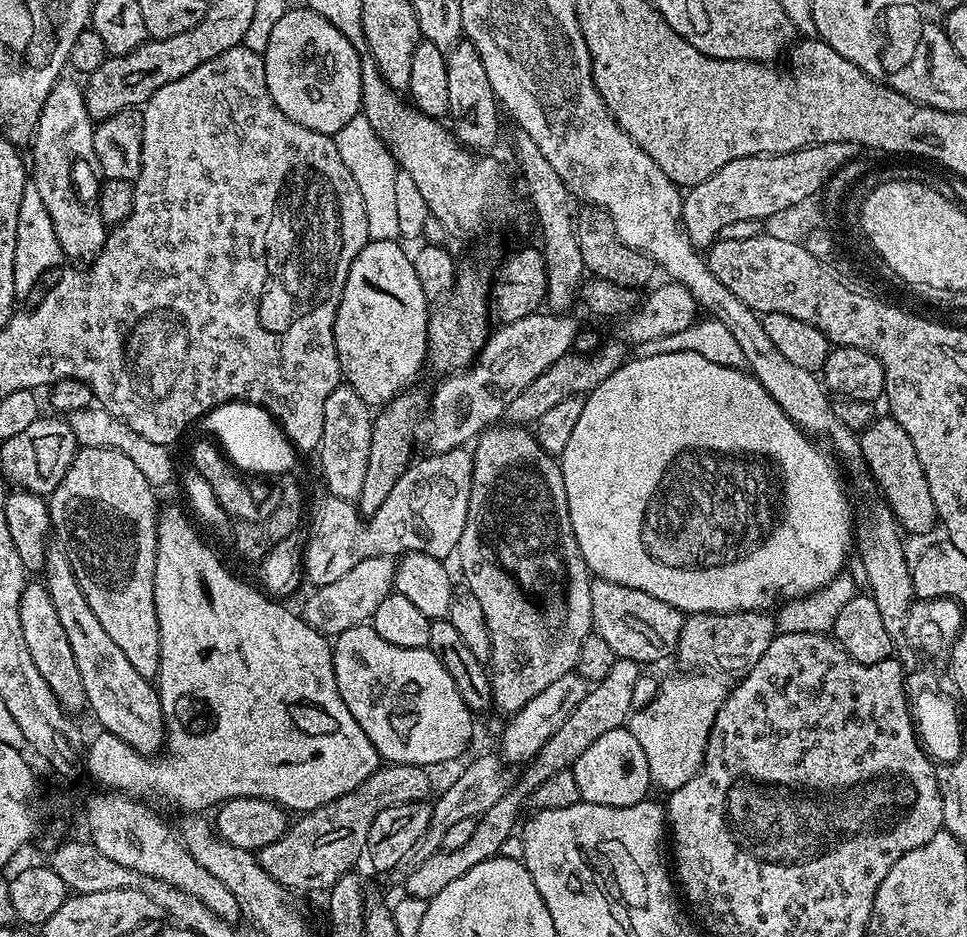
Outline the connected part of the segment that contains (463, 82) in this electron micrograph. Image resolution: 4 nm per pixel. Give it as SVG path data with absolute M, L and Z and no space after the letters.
M461 42L447 53L446 90L450 94L447 119L451 124L451 132L457 139L476 154L484 154L487 148L496 144L500 136L501 109L494 90L490 86L490 78L486 78L486 66L482 66L480 55L474 45Z

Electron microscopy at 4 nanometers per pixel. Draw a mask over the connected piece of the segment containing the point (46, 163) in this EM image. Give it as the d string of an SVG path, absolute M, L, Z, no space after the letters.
M68 74L61 75L54 82L50 94L46 94L42 114L36 123L36 133L30 141L30 182L38 190L38 198L42 198L46 214L50 214L50 222L54 222L54 234L60 243L61 253L67 259L69 256L72 262L91 262L102 250L109 229L100 217L100 209L91 203L84 204L72 185L72 167L76 159L92 156L94 121L86 110L83 87L79 83L76 85L71 78Z

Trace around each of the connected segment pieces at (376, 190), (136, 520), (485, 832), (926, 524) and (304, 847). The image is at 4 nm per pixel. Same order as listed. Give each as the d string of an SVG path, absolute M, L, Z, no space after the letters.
M363 115L350 118L350 122L346 122L346 126L336 132L334 139L338 154L342 154L342 162L346 162L346 170L354 174L354 182L358 182L358 190L362 190L369 240L396 240L400 236L396 185L401 170L397 167L390 148Z
M80 448L76 457L70 462L66 476L58 482L52 495L47 497L48 513L52 523L51 531L58 539L59 547L70 558L74 578L90 602L90 610L102 622L106 634L126 654L127 661L138 670L138 674L152 678L160 670L160 635L158 634L158 614L154 610L154 562L156 561L156 508L157 489L146 482L118 450L109 448Z
M618 658L607 671L606 676L589 687L586 698L582 698L582 702L578 702L578 706L574 706L574 710L570 710L570 718L566 718L566 722L562 722L562 726L558 726L558 730L554 730L554 734L550 734L550 738L546 738L546 746L542 746L542 750L538 750L534 759L528 762L524 770L526 772L518 776L508 792L502 798L498 798L498 802L494 802L494 806L490 806L490 810L486 810L486 814L478 817L474 826L474 834L465 845L459 847L458 850L441 849L430 858L426 858L426 862L411 869L408 875L403 877L402 884L405 888L403 891L407 895L413 896L415 900L425 902L433 900L444 887L450 886L450 882L454 882L454 878L462 878L462 874L466 874L466 870L474 870L474 866L478 866L478 862L486 862L492 856L501 855L503 848L500 847L511 838L515 828L517 831L518 821L521 819L520 811L523 810L524 804L526 808L531 801L534 790L538 790L538 786L542 786L542 782L546 782L546 778L551 778L552 775L559 772L569 771L572 764L578 762L578 758L582 758L582 753L596 739L602 738L602 734L607 734L609 730L625 727L626 721L633 711L634 685L641 674L641 665L632 660Z
M877 415L859 433L864 461L901 529L905 533L928 532L932 527L937 527L938 517L934 498L930 498L930 486L926 482L922 462L918 462L918 453L914 451L914 442L910 442L910 434L906 434L906 430L902 430L902 426L898 426L891 415L883 415Z
M385 763L377 768L374 774L370 774L366 782L354 786L354 790L334 798L334 802L326 802L312 812L305 812L299 818L293 819L289 823L286 834L282 834L278 842L270 842L270 846L260 849L258 859L262 869L293 893L295 891L327 893L332 884L338 882L338 878L342 878L342 874L353 871L355 864L352 863L359 856L361 859L365 855L370 838L370 826L374 826L374 818L379 812L390 806L408 804L412 800L427 801L433 795L432 780L428 777L428 772L427 767L419 764Z

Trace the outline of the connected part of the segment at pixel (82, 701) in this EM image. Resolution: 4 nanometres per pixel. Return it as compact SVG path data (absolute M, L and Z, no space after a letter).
M25 583L22 590L22 602L18 602L18 618L22 621L22 638L26 638L26 646L30 649L30 658L34 658L34 666L38 666L38 674L46 678L46 686L54 692L54 698L69 714L85 711L88 699L86 690L82 690L82 677L78 674L78 666L74 662L74 653L70 651L70 642L66 639L66 630L62 630L62 621L58 618L58 610L54 610L54 601L44 589L43 583Z

